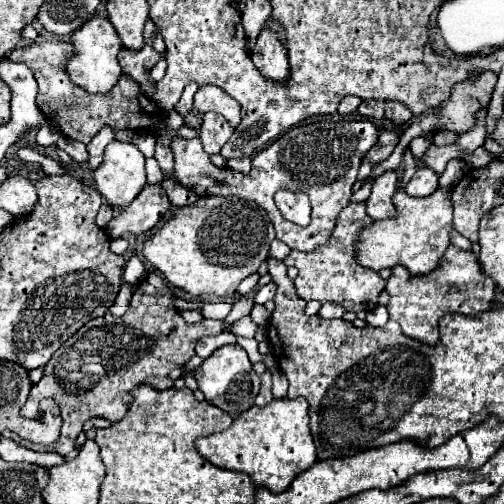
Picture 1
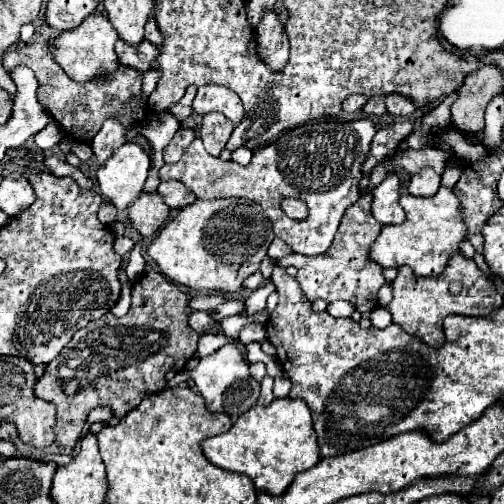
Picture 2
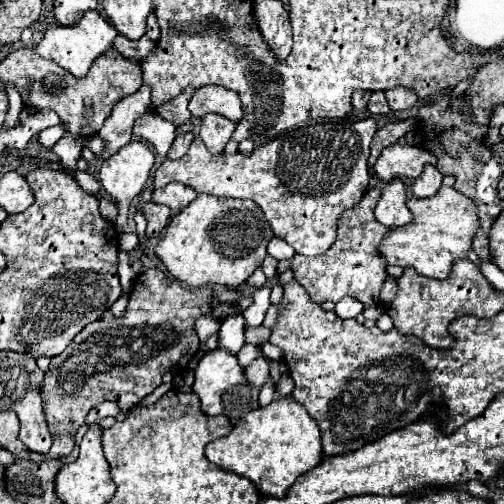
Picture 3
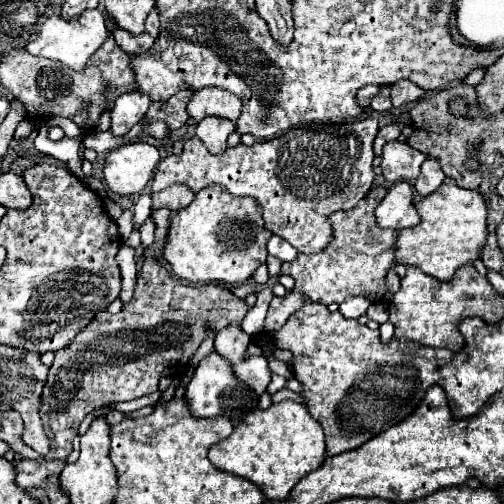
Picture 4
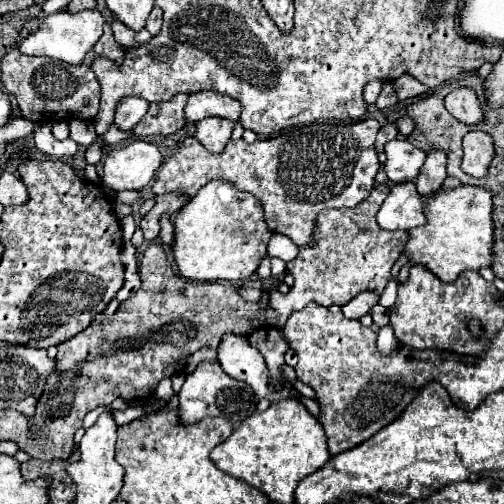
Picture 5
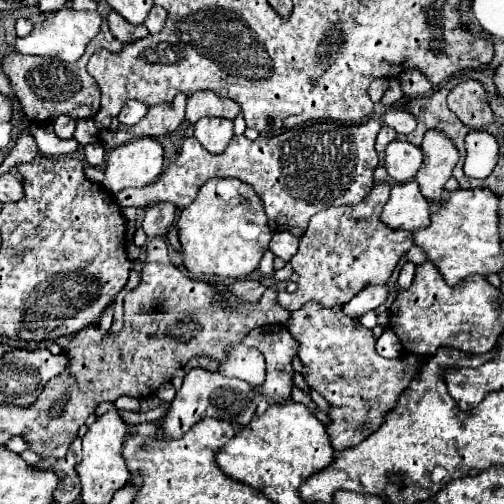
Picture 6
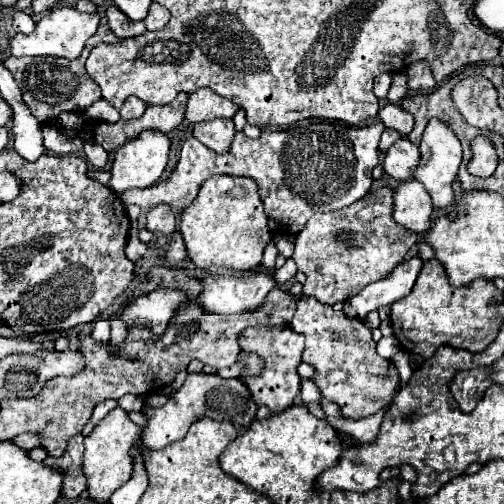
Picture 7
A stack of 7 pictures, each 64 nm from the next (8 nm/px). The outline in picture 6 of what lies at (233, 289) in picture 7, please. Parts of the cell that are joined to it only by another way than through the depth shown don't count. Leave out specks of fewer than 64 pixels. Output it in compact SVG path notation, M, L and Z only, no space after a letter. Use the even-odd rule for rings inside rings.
M246 278L246 280L236 280L236 282L230 286L230 290L232 290L234 296L238 296L238 298L244 300L244 302L256 302L256 300L262 298L262 294L264 294L266 288L264 288L258 280Z

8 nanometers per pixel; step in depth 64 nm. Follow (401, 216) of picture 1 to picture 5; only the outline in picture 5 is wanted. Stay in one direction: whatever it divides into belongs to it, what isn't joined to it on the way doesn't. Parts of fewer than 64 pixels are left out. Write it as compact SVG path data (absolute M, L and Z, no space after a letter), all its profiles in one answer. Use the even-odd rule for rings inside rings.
M458 186L458 188L440 188L432 194L430 202L424 206L426 224L408 230L408 240L404 244L404 254L412 264L422 264L442 282L452 282L462 270L480 270L490 268L492 264L492 194L480 186Z

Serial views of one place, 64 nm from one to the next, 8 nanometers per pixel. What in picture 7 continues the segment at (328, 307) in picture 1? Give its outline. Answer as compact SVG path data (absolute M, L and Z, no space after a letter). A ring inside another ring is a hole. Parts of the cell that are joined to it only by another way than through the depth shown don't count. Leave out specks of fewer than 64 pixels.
M416 256L402 262L392 270L390 276L386 276L380 282L368 284L362 292L358 292L354 298L344 302L344 314L350 318L364 320L368 312L378 310L380 306L390 306L396 300L404 298L412 290L420 268L422 268L422 260Z

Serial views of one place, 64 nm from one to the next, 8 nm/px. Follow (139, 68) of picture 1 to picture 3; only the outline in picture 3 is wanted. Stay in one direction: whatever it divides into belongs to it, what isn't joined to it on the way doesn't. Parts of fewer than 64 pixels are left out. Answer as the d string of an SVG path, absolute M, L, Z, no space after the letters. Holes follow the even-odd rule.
M116 36L114 48L116 48L126 60L142 62L142 60L154 50L154 42L148 40L148 36L142 36L140 40L128 40L126 36Z

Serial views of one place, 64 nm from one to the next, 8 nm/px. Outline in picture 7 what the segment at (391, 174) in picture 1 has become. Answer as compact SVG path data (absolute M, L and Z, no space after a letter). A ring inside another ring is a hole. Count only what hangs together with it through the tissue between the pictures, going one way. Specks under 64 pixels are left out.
M408 180L394 188L392 218L416 234L424 234L432 226L432 200L418 180Z

